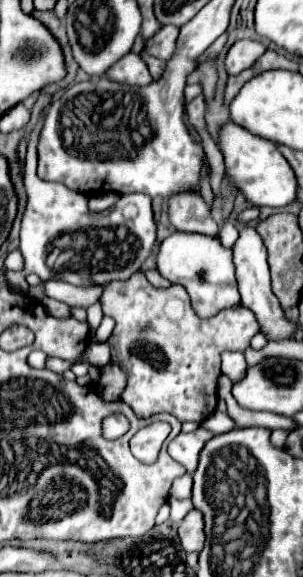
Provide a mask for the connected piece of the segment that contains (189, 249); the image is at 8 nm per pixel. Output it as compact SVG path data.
M172 233L158 247L156 269L168 281L184 285L184 289L190 295L192 309L198 313L200 319L214 317L222 309L240 305L232 251L224 249L216 237L198 235L198 233Z

